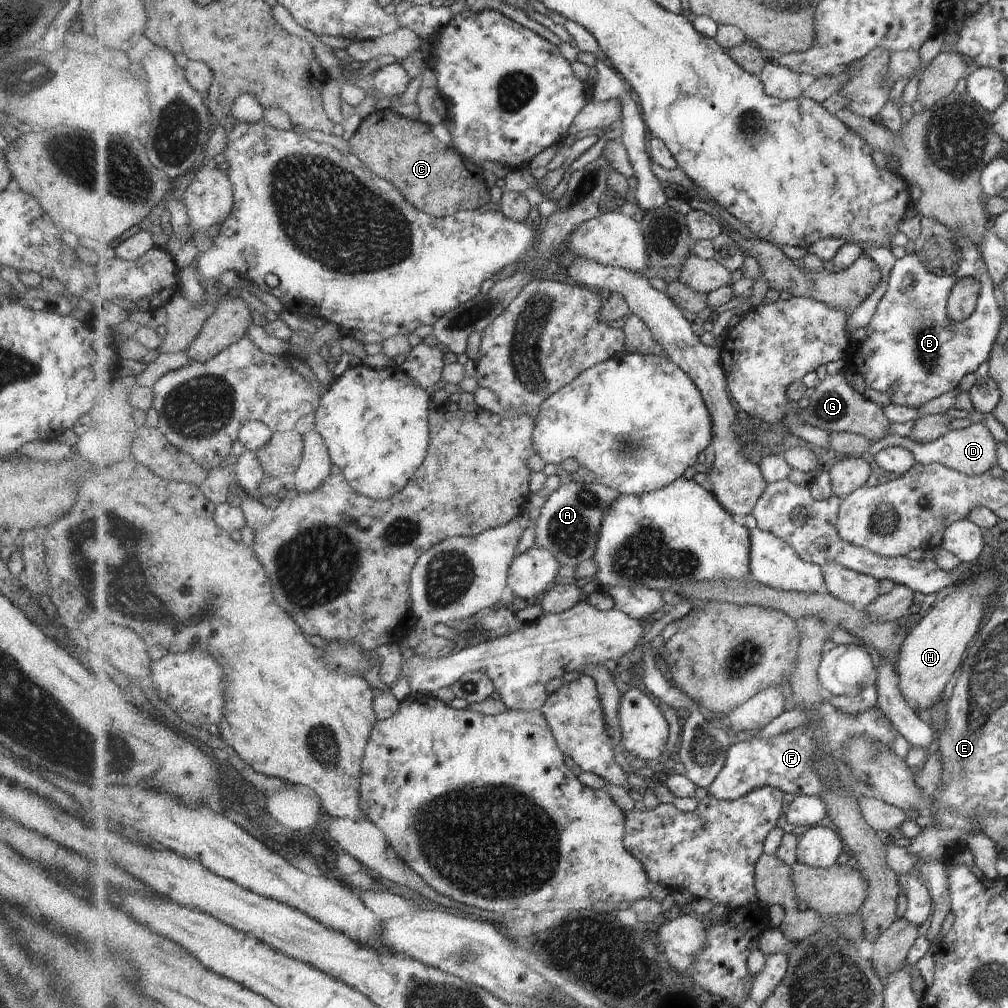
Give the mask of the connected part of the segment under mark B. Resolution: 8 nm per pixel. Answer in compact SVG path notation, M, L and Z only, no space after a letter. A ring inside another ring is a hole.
M955 234L954 237L956 240L953 247L957 249L958 268L952 275L933 275L925 270L924 264L920 263L913 253L895 259L887 276L886 292L865 328L868 337L860 346L859 358L855 362L848 360L849 369L863 376L868 387L889 394L893 404L917 408L928 400L952 391L966 374L974 373L979 364L987 362L992 344L998 335L1003 318L979 248L967 237L957 237ZM963 277L975 278L980 289L973 312L962 321L953 322L946 315L946 300L955 281Z

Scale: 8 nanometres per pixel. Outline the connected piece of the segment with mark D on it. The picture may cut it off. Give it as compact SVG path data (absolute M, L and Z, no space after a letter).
M973 423L962 429L948 430L943 436L937 438L937 440L928 443L916 443L898 434L888 434L883 440L871 442L867 453L874 456L881 449L885 449L886 447L903 447L912 454L915 463L922 464L923 466L940 464L966 477L976 477L989 472L993 466L997 465L995 444L996 442L993 440L993 437L991 437L991 433L989 433L985 425Z

